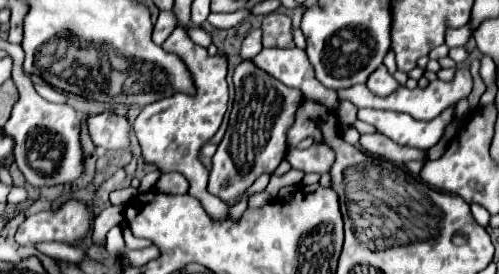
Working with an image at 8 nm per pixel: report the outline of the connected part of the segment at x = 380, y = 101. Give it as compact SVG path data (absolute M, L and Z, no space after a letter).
M463 66L463 68L457 68L455 70L455 78L449 80L449 82L443 82L443 80L435 80L431 82L425 90L421 88L415 88L415 90L409 90L405 86L399 86L393 94L389 96L375 96L373 92L369 92L369 88L365 88L365 84L357 84L353 88L347 88L347 90L341 90L337 92L341 100L351 100L357 108L377 108L377 110L397 110L397 112L407 112L411 114L413 118L417 120L433 120L433 116L439 116L447 106L467 98L471 94L471 88L473 88L473 76L469 74L469 68Z

